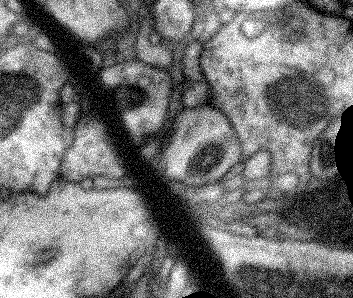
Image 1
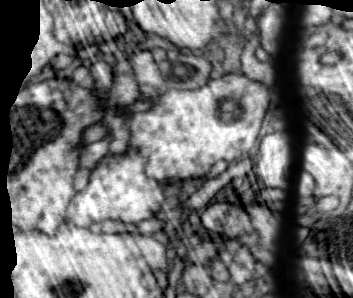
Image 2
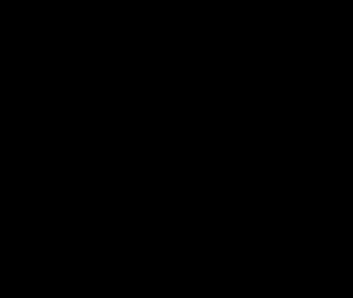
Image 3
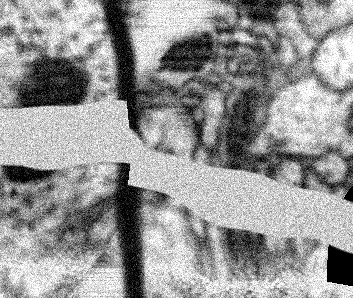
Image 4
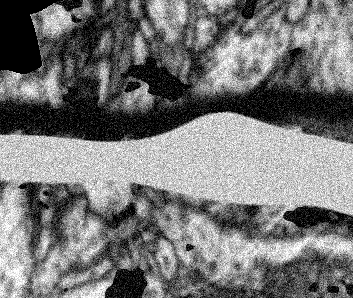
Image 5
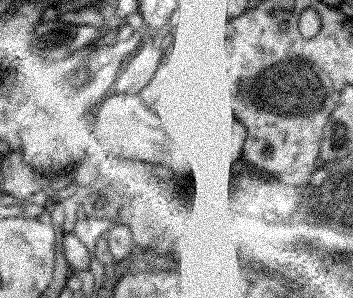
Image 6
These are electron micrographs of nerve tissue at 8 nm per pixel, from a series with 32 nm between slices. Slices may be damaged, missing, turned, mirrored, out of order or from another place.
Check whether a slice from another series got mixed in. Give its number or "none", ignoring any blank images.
4

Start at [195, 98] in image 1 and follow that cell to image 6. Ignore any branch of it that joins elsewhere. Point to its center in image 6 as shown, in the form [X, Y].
[143, 65]

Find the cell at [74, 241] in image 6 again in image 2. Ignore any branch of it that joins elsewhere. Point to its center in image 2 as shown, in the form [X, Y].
[196, 277]

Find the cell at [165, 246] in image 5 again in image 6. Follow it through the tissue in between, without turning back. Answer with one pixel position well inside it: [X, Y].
[120, 240]

